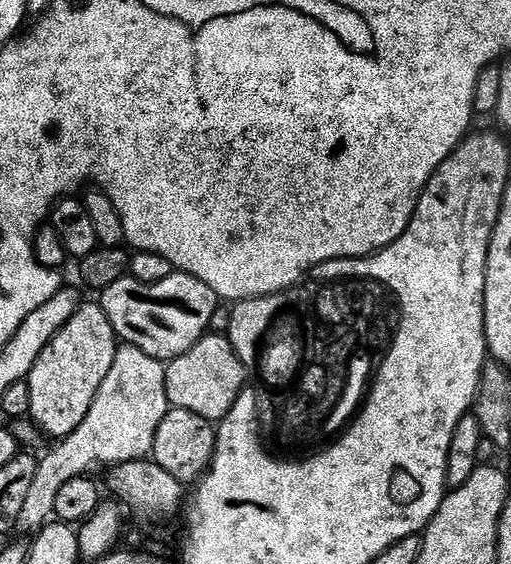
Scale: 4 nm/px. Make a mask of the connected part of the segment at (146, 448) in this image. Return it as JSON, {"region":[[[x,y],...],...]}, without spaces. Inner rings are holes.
{"region":[[[123,345],[116,350],[113,357],[113,369],[109,369],[109,377],[101,381],[101,389],[97,389],[97,397],[81,425],[71,435],[58,440],[54,444],[55,448],[39,459],[37,477],[33,480],[33,486],[29,488],[29,493],[25,497],[25,505],[21,509],[21,521],[18,530],[38,533],[52,522],[57,505],[57,493],[61,493],[64,485],[69,485],[69,481],[90,476],[91,471],[98,467],[110,469],[116,467],[118,463],[128,463],[145,459],[151,455],[153,441],[157,437],[157,429],[161,421],[166,417],[169,410],[167,401],[167,368],[161,360],[154,359],[148,353],[143,353],[141,349],[133,346]]]}

